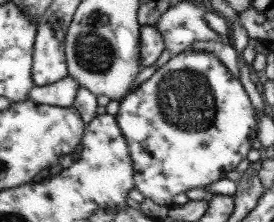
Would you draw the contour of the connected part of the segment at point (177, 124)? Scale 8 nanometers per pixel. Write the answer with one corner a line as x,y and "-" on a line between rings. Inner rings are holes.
191,48
173,55
161,68
155,70
154,74
146,81
142,82
137,87
128,92
120,101
120,108
116,114
119,126
122,127
123,134
130,143
131,157
133,157
135,171
135,186
144,198
150,198
155,203
161,206
170,206
173,204
173,198
177,194
189,192
193,188
207,188
209,184
221,180
227,176
229,170
235,170
243,160
247,158
247,154
253,146
253,142
258,140
258,119
255,114
255,108
251,104
251,98
247,94
247,90
243,88
239,77
235,76
215,54
207,53
206,51
195,51

